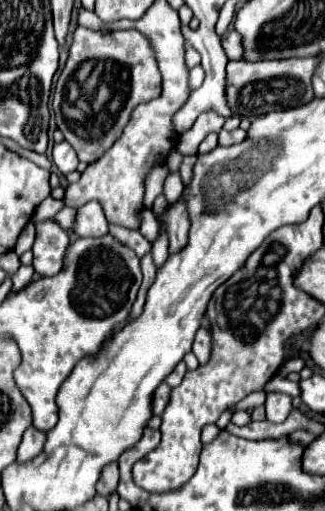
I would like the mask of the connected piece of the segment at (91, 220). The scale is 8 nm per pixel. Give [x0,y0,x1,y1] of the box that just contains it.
[75,201,109,237]

